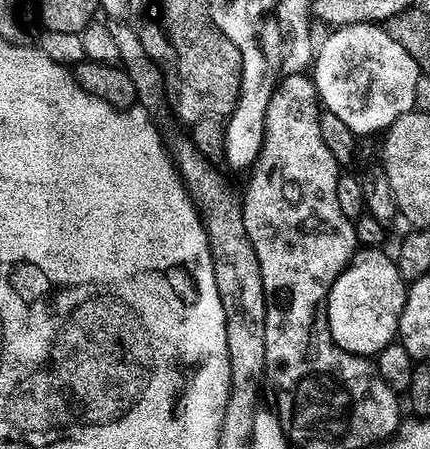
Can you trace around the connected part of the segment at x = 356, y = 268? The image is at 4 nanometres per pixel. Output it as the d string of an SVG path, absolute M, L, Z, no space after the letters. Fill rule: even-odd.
M379 247L360 248L327 296L327 322L337 347L368 359L396 340L407 298L408 282L401 275L398 260L383 251Z

